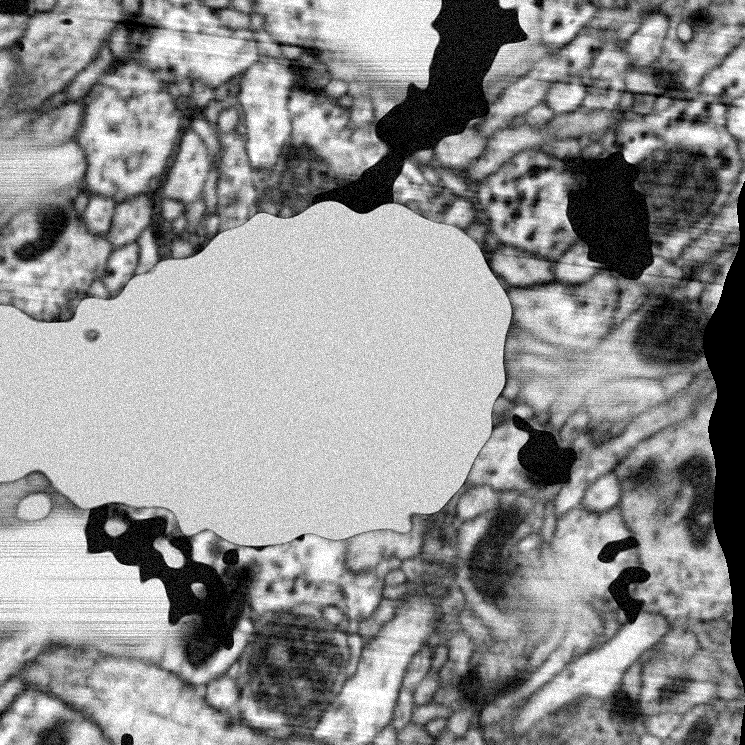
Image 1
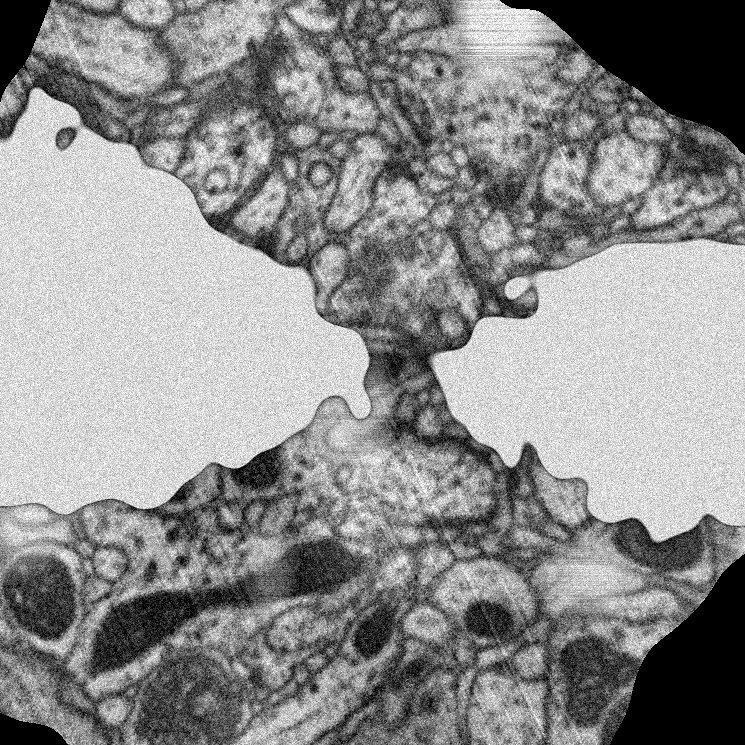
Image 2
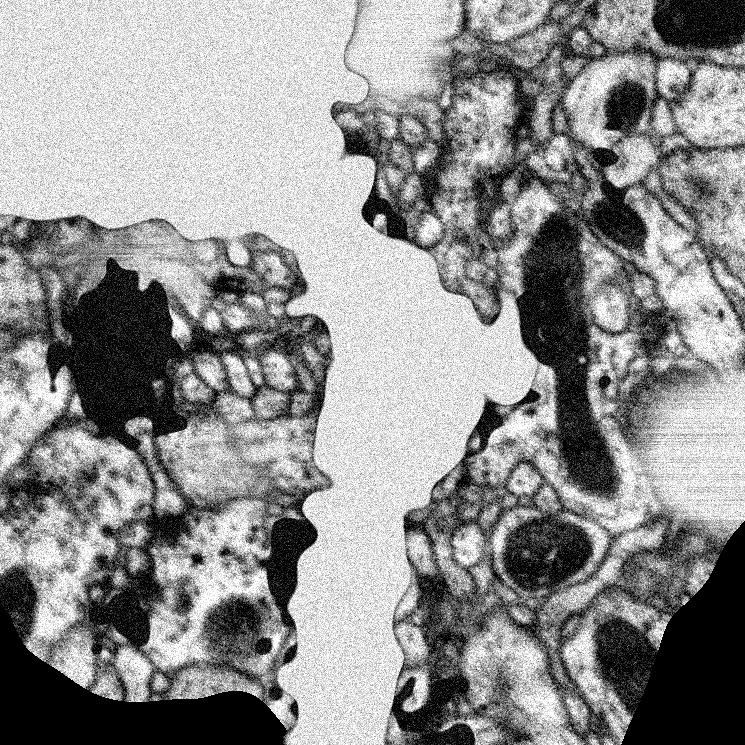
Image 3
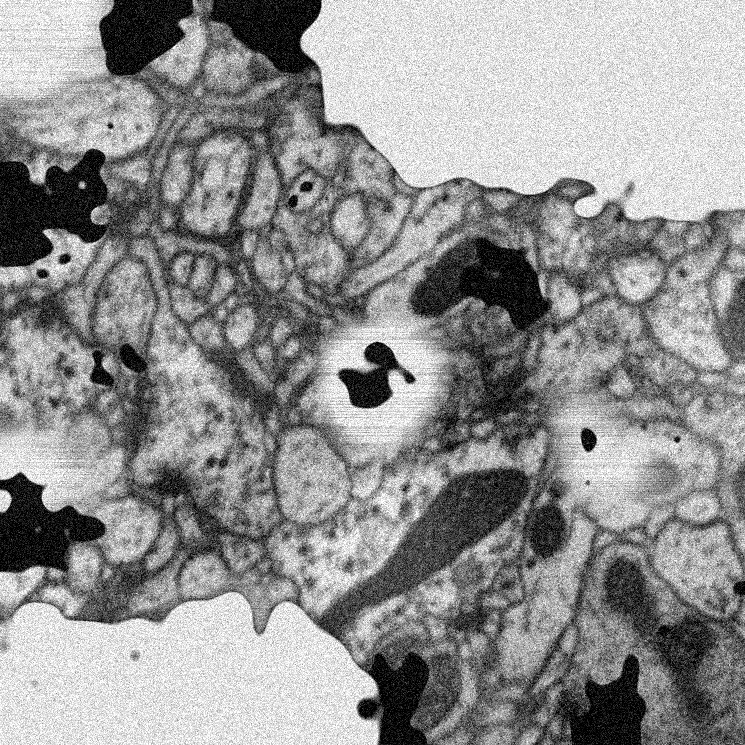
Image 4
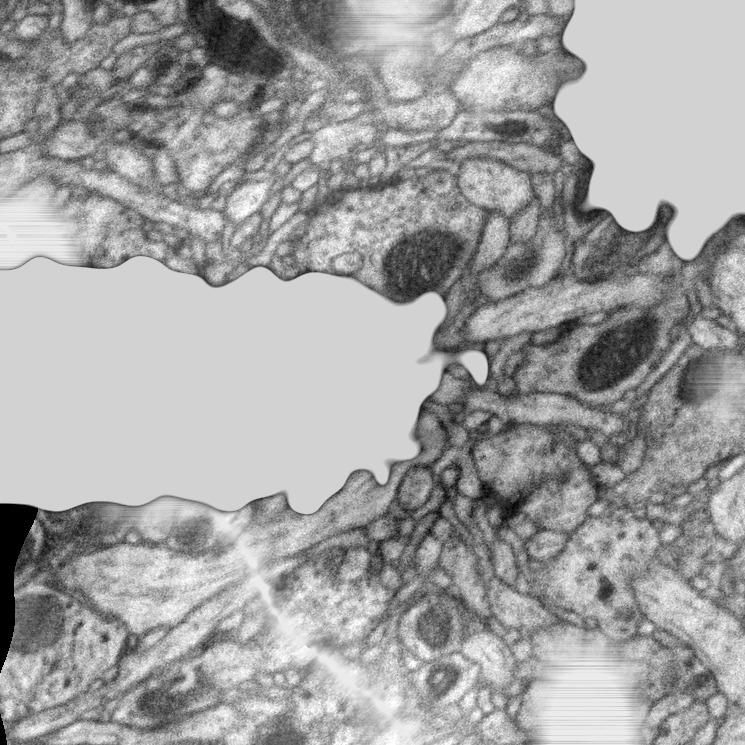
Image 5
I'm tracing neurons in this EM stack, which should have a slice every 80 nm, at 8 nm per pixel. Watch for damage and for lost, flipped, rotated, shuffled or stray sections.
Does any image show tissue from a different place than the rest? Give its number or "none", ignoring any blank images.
5

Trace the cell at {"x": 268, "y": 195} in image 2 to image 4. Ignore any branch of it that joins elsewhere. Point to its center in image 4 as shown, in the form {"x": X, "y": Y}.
{"x": 267, "y": 187}

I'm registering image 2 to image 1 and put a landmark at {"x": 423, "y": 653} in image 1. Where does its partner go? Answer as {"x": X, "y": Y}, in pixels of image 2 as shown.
{"x": 312, "y": 743}

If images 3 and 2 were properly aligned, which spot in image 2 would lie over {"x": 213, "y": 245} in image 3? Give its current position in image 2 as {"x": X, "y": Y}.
{"x": 306, "y": 228}

